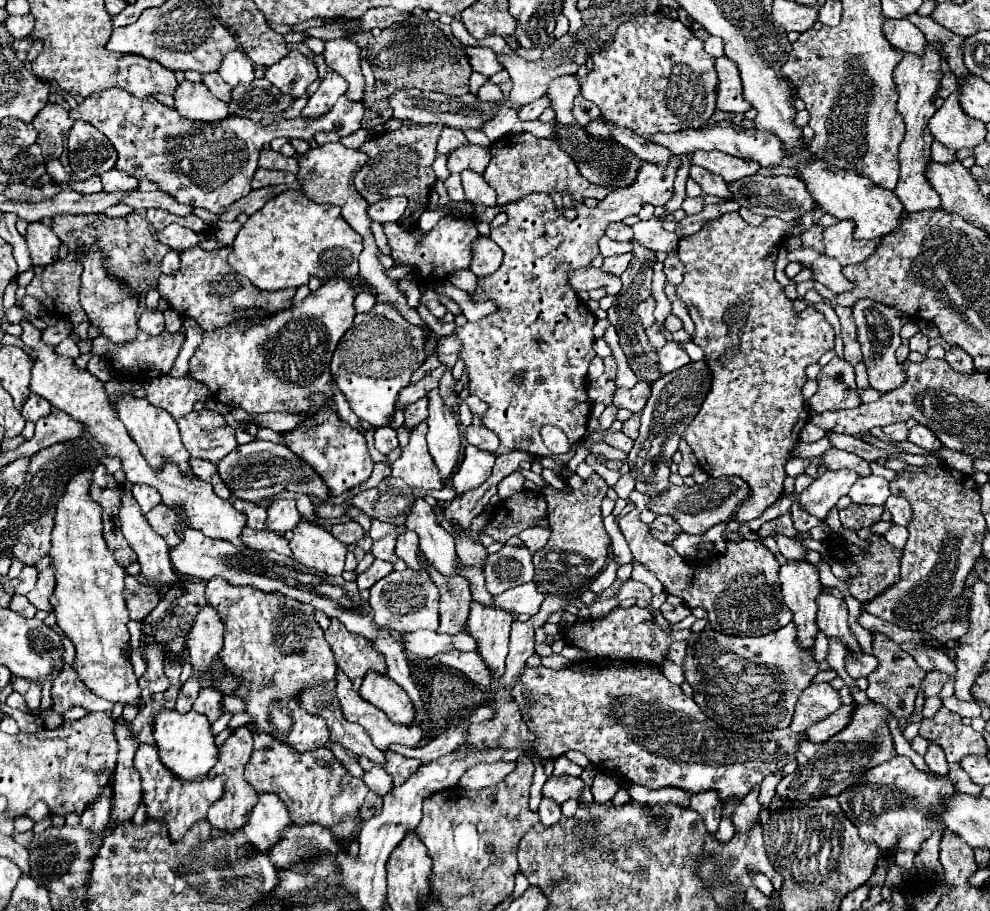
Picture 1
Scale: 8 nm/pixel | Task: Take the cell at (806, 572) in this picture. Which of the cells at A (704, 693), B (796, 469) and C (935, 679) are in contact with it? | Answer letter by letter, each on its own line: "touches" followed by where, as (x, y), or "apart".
A: touches (797, 638)
B: apart
C: apart

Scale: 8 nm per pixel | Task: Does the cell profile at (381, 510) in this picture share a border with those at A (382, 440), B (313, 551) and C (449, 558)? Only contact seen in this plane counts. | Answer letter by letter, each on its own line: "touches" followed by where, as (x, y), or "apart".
A: apart
B: apart
C: touches (409, 511)

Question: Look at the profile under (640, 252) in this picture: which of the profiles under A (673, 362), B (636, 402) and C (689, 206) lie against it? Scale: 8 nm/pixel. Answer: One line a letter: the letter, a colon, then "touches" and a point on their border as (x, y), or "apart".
A: touches (657, 364)
B: touches (646, 380)
C: apart

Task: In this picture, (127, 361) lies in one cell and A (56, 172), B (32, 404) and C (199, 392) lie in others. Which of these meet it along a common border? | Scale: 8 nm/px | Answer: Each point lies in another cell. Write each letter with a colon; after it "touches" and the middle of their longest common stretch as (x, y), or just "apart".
A: apart
B: apart
C: touches (156, 376)

